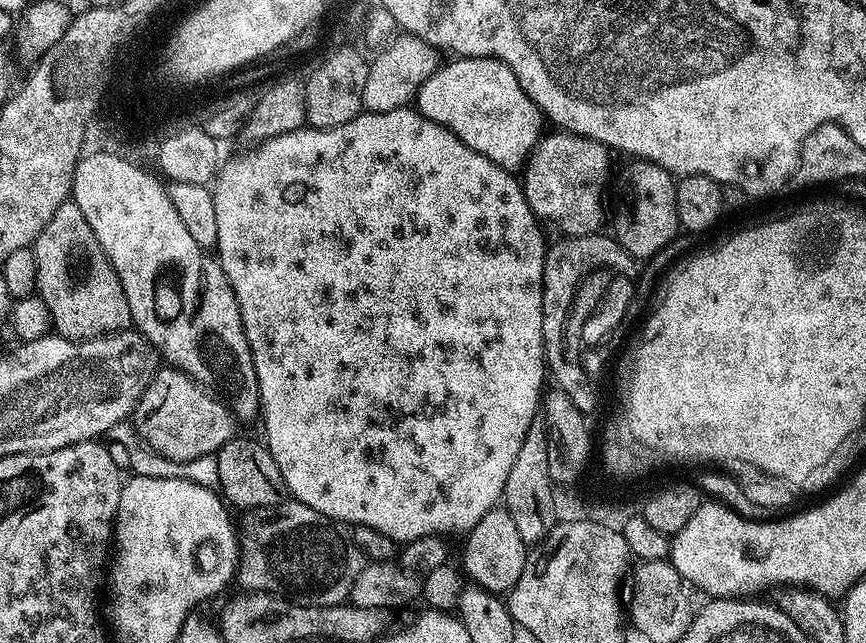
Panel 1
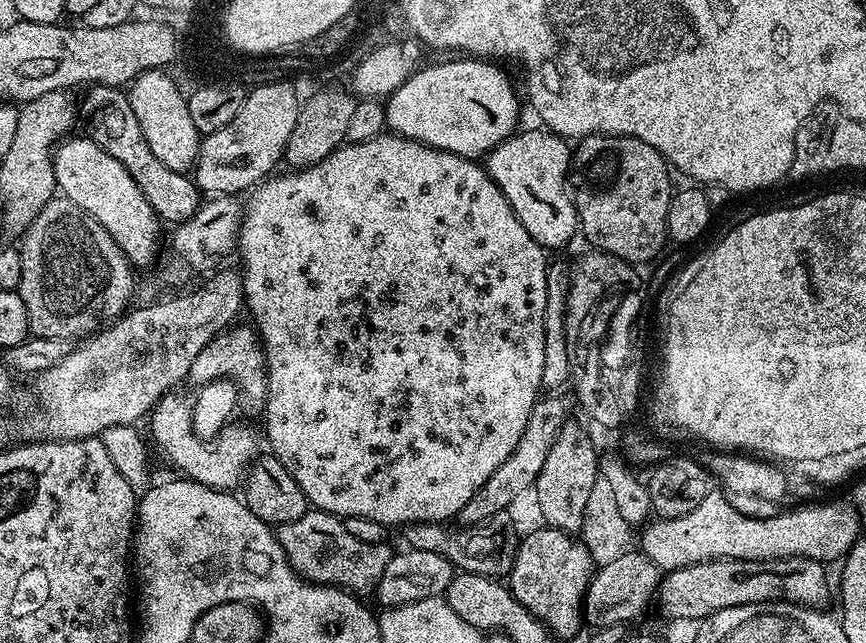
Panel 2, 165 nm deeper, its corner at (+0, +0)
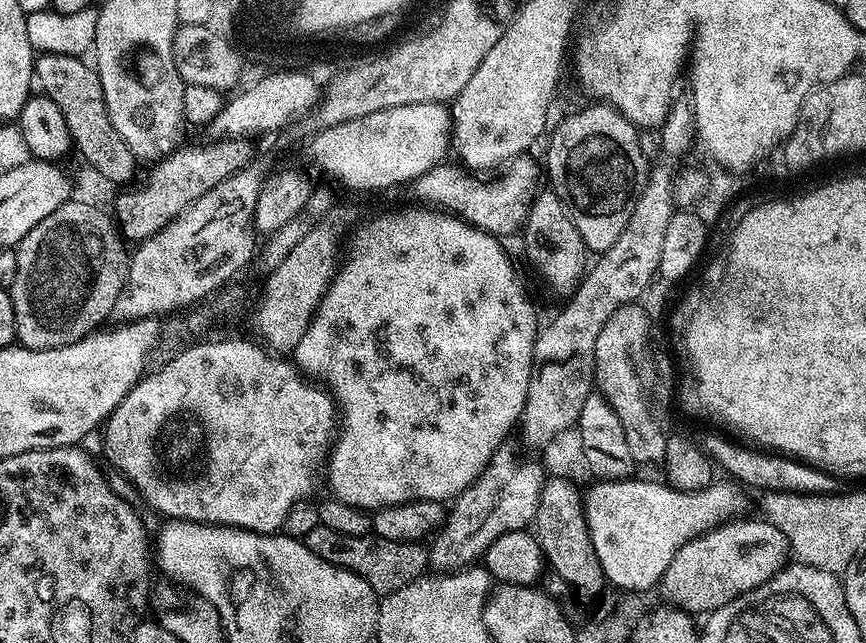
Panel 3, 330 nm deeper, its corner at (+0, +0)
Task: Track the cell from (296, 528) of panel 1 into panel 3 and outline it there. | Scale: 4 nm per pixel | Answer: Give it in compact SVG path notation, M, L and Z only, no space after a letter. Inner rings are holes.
M320 523L314 530L310 530L306 543L310 550L314 550L314 554L318 554L318 558L326 558L326 562L336 568L349 568L351 572L370 582L370 586L380 598L389 596L394 590L402 590L402 586L420 579L430 568L428 548L420 542L390 542L375 534L338 534L338 530L330 530Z

